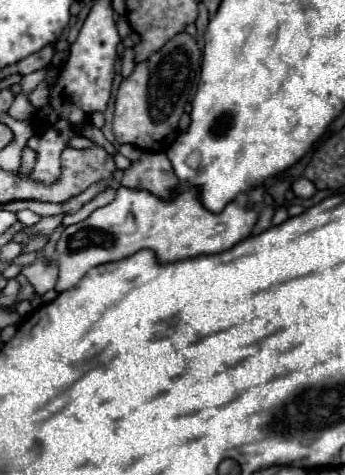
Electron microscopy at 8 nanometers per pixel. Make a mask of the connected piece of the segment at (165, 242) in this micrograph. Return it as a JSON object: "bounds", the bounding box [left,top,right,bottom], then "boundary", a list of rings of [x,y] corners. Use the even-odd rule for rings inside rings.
{"bounds":[56,184,256,292],"boundary":[[[182,184],[172,200],[162,200],[146,190],[120,186],[110,204],[96,208],[86,220],[64,228],[56,244],[56,264],[60,268],[56,292],[76,286],[90,268],[124,260],[142,248],[154,250],[160,262],[176,262],[200,254],[224,252],[248,238],[256,220],[256,210],[250,206],[244,208],[236,202],[230,202],[222,212],[206,210],[198,198],[198,188],[192,184]],[[124,222],[134,222],[136,232],[124,234]]]}

